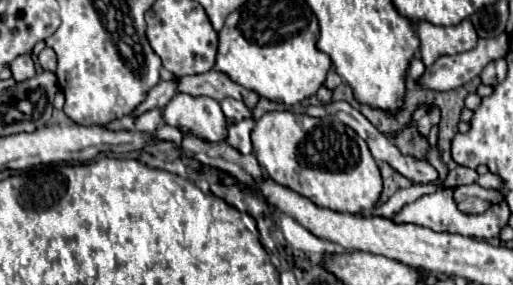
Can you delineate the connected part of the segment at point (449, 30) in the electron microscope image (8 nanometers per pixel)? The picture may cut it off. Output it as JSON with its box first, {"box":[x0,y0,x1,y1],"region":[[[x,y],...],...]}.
{"box":[418,21,478,67],"region":[[[422,21],[418,23],[418,37],[420,37],[420,55],[426,67],[432,65],[442,55],[470,51],[478,43],[478,35],[470,21],[462,21],[452,27]]]}

